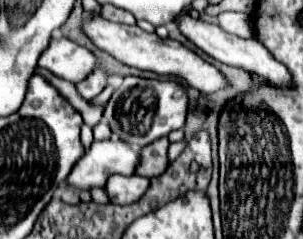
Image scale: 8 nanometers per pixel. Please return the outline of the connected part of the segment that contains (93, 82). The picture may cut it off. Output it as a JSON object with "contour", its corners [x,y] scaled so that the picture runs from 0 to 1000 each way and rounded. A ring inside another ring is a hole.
{"contour":[[[314,285],[307,310],[300,310],[287,335],[274,335],[274,343],[254,351],[254,377],[267,385],[267,402],[274,402],[281,418],[300,418],[300,410],[314,410],[320,393],[340,385],[347,351],[353,351],[353,343],[347,343],[340,293],[333,293],[333,285]]]}

